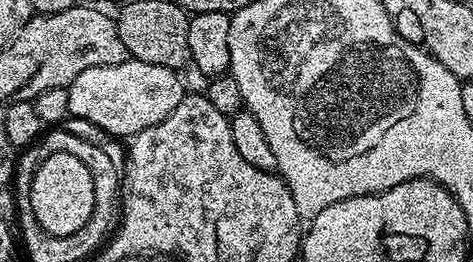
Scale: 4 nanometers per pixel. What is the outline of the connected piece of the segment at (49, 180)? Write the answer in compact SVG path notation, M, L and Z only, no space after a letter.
M52 151L45 157L48 158L33 171L32 182L29 183L26 193L26 200L32 208L32 220L37 221L47 231L49 237L74 235L74 231L82 231L82 227L86 227L94 211L94 179L86 163L82 163L82 159L77 159L74 155Z

